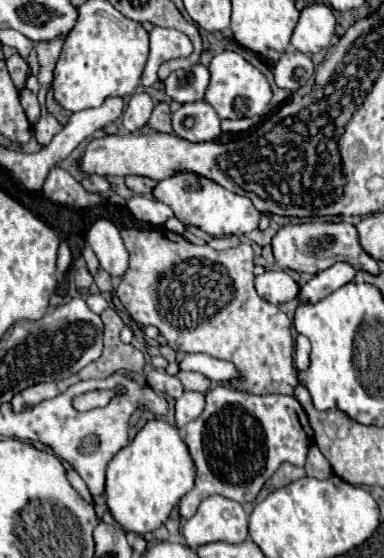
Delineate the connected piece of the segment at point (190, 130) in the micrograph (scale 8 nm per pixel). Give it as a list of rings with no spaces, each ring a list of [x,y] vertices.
[[[206,101],[184,103],[172,115],[174,133],[188,141],[214,141],[220,135],[220,119]]]

